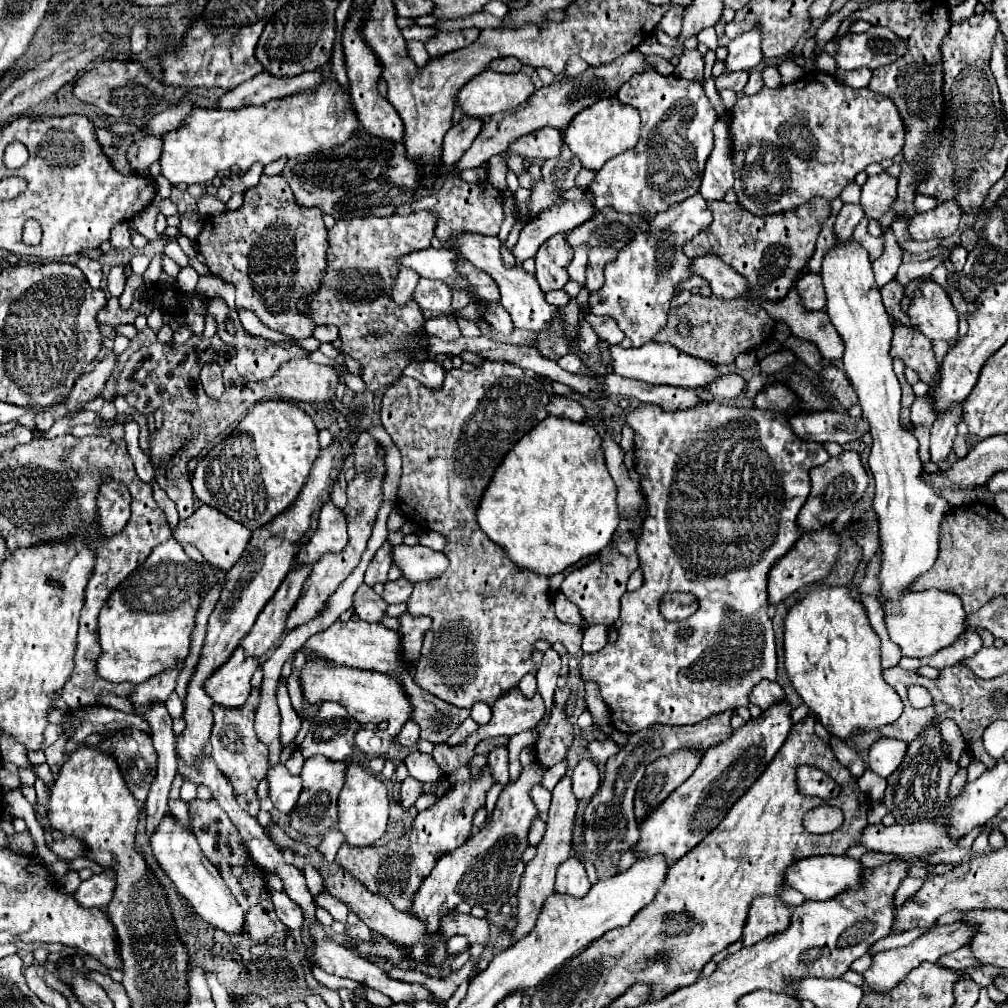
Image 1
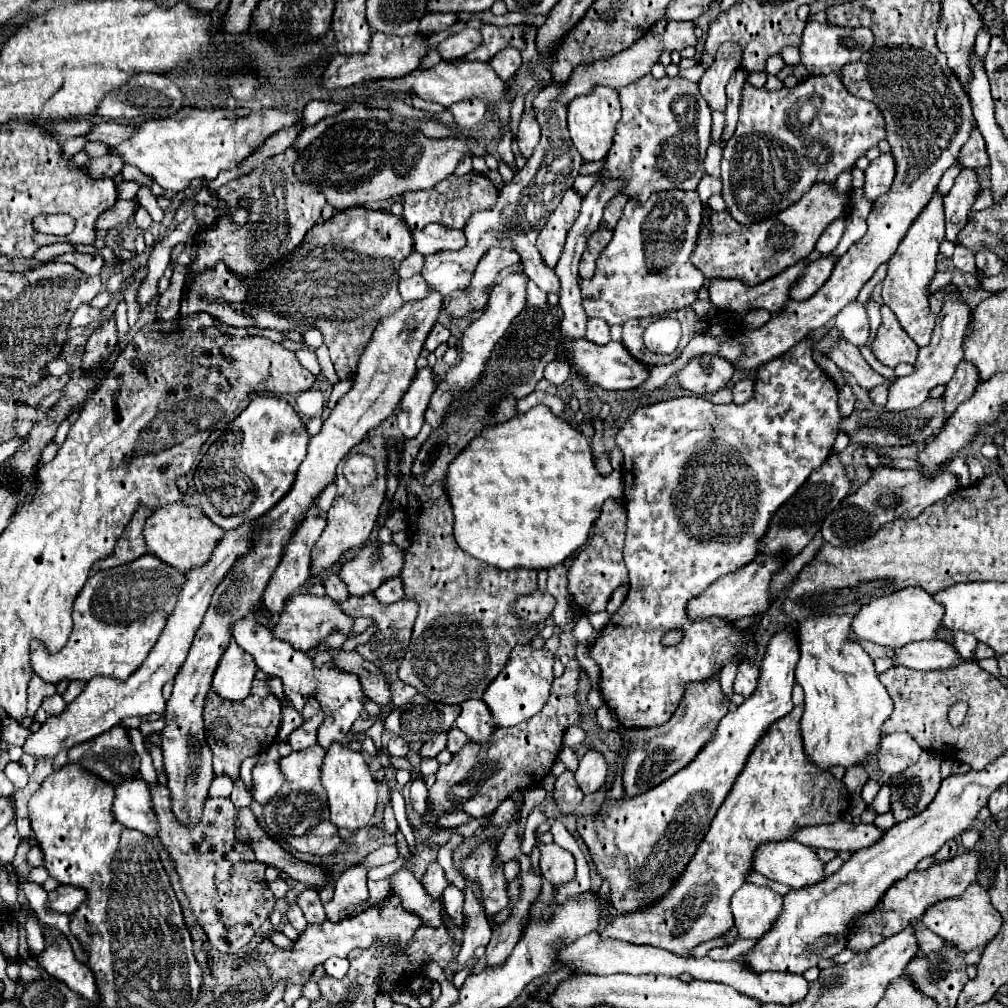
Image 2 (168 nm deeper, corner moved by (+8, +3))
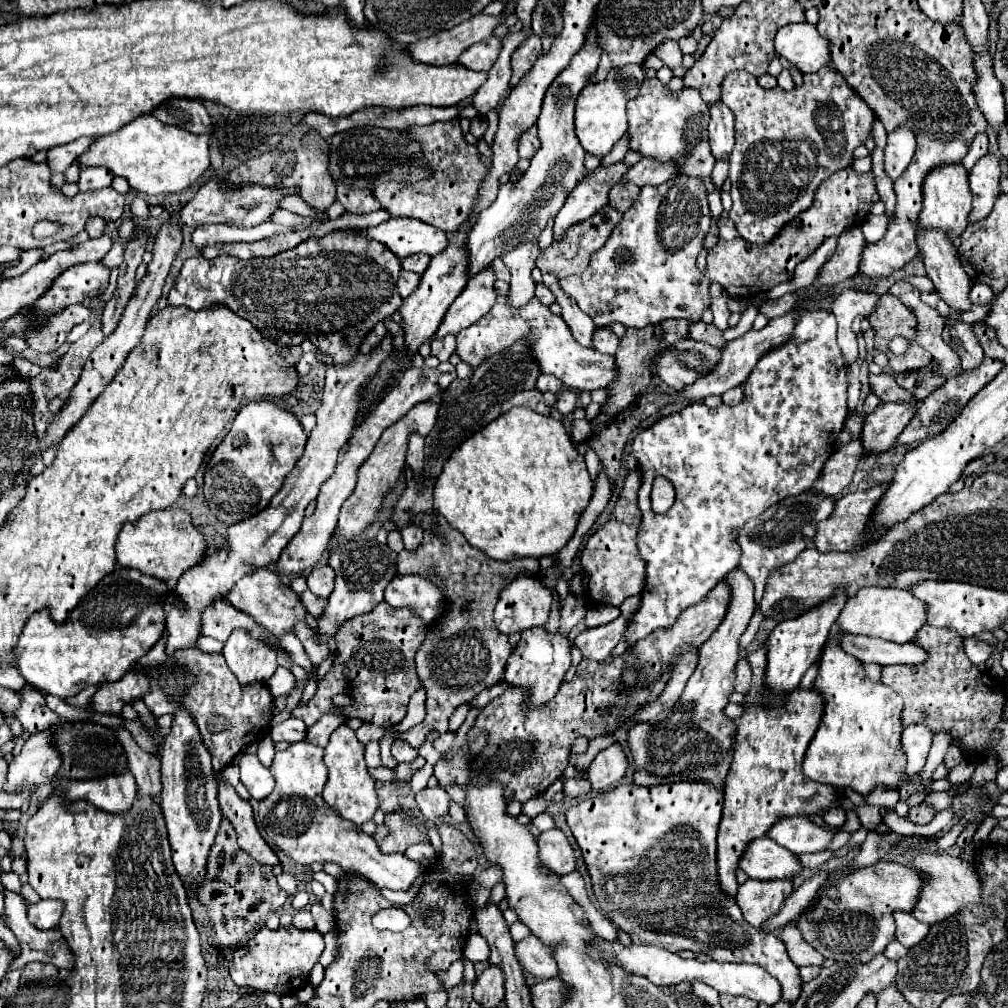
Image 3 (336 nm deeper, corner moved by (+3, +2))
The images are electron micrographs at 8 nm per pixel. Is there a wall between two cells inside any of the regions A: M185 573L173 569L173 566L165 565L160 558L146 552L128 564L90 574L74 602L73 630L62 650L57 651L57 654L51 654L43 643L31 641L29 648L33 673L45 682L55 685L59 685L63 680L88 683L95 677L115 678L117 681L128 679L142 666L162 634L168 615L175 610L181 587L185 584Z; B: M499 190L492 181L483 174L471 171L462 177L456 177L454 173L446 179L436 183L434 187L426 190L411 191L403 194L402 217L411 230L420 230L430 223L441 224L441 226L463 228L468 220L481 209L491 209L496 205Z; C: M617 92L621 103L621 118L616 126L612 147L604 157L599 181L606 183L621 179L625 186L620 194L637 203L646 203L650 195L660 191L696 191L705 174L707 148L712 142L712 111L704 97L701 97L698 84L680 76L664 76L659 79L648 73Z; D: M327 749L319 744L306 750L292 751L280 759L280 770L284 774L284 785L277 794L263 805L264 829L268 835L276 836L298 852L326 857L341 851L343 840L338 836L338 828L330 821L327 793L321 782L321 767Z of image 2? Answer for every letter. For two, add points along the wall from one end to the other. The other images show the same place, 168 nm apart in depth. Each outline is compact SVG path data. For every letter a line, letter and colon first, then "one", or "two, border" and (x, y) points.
A: one
B: one
C: one
D: one

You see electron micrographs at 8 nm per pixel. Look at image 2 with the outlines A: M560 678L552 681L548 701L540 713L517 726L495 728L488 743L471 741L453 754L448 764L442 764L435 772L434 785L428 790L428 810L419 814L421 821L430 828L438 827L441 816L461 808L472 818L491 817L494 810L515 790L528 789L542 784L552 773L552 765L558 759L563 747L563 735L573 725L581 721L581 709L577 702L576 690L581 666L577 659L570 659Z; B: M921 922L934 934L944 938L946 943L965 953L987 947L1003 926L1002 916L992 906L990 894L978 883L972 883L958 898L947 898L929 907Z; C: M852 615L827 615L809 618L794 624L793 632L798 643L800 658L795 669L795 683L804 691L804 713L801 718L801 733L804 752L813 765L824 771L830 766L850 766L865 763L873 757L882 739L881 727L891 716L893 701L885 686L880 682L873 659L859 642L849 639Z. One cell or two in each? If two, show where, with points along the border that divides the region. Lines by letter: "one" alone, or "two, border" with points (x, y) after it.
A: one
B: one
C: one

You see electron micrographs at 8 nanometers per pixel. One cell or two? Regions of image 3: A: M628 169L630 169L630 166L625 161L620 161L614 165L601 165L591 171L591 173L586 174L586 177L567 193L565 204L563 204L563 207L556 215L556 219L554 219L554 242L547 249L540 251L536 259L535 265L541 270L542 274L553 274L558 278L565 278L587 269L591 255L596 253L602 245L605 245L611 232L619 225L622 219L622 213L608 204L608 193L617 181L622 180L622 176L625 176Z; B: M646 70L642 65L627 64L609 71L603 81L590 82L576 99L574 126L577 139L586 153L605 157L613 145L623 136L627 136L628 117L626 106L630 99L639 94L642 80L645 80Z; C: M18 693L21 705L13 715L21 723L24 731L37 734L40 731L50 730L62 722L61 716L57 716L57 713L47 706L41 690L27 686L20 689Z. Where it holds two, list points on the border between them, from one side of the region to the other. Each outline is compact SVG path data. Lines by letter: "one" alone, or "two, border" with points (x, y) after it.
A: two, border (608, 204), (605, 204), (583, 221), (575, 222), (563, 233), (559, 241), (554, 242)
B: one
C: one

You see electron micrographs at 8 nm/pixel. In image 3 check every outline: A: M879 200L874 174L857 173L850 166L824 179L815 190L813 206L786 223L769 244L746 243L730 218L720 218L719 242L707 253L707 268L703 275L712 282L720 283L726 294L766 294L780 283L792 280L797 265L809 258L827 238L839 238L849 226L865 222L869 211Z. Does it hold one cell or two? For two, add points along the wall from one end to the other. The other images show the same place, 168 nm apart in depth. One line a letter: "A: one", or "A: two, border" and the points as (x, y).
A: one

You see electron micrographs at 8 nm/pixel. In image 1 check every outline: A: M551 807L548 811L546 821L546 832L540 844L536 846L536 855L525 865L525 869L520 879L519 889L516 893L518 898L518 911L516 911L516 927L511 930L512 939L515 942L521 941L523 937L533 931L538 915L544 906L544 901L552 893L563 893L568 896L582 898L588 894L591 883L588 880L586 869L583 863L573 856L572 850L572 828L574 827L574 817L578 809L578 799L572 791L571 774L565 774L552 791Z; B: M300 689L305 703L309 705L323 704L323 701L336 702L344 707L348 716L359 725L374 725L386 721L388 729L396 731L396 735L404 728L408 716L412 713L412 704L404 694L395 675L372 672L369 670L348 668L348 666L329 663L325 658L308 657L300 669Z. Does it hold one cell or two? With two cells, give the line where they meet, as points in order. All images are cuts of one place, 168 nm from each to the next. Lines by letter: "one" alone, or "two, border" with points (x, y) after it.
A: two, border (572, 856), (570, 855), (555, 872), (555, 891)
B: one

